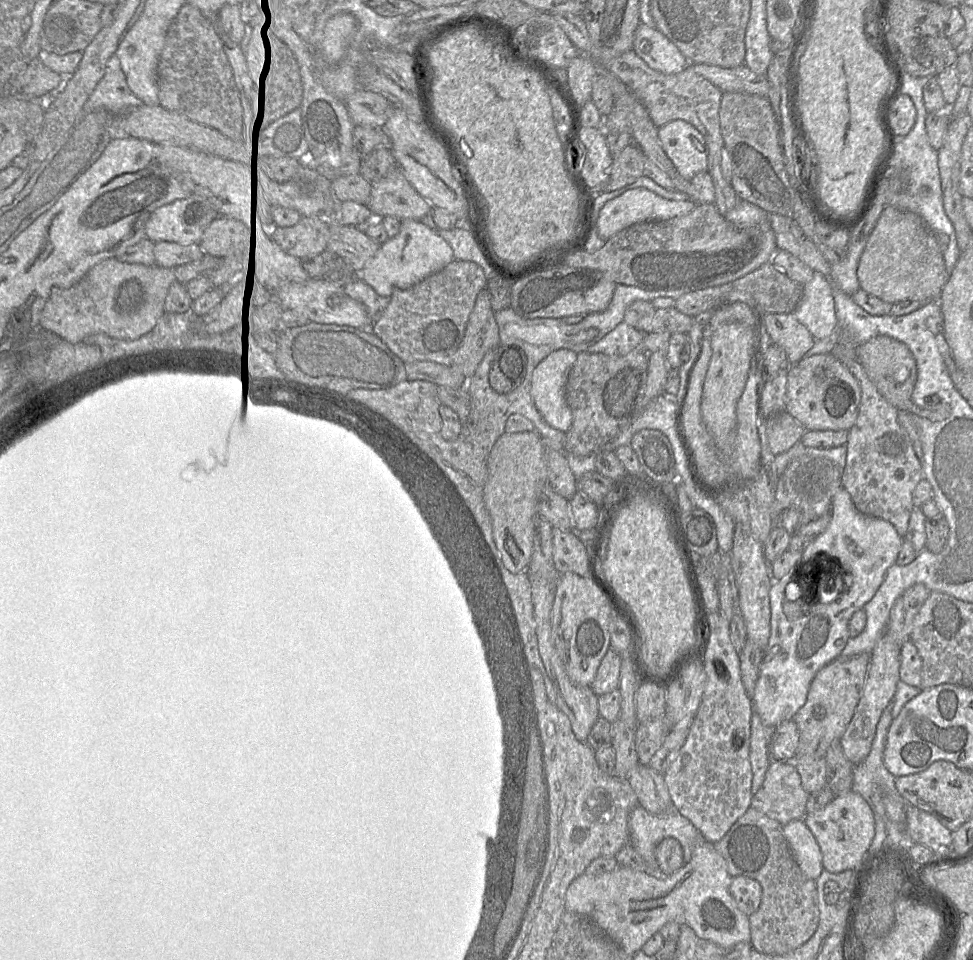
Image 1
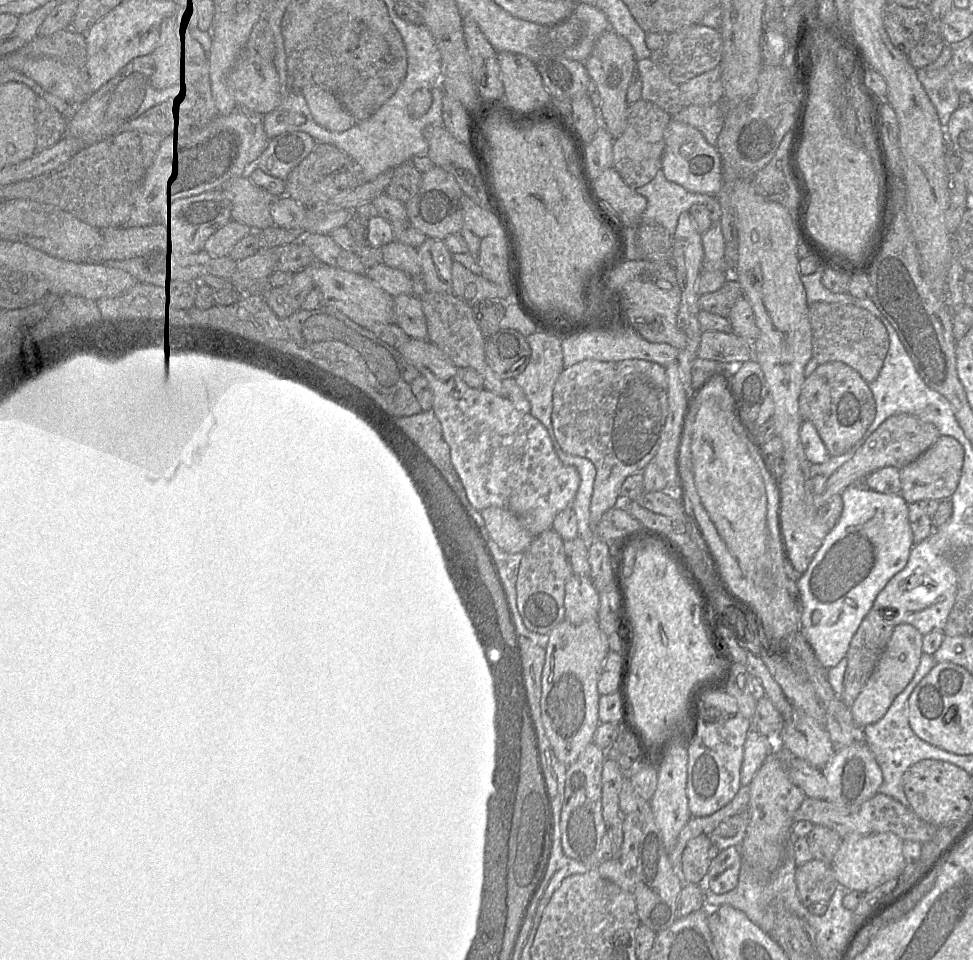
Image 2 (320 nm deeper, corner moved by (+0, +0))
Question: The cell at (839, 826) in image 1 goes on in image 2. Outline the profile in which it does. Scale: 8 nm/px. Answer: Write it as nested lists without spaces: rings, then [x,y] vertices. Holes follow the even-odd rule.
[[[892,832],[842,836],[840,847],[831,862],[838,883],[848,890],[867,891],[899,876],[906,866],[902,854],[903,842]]]

